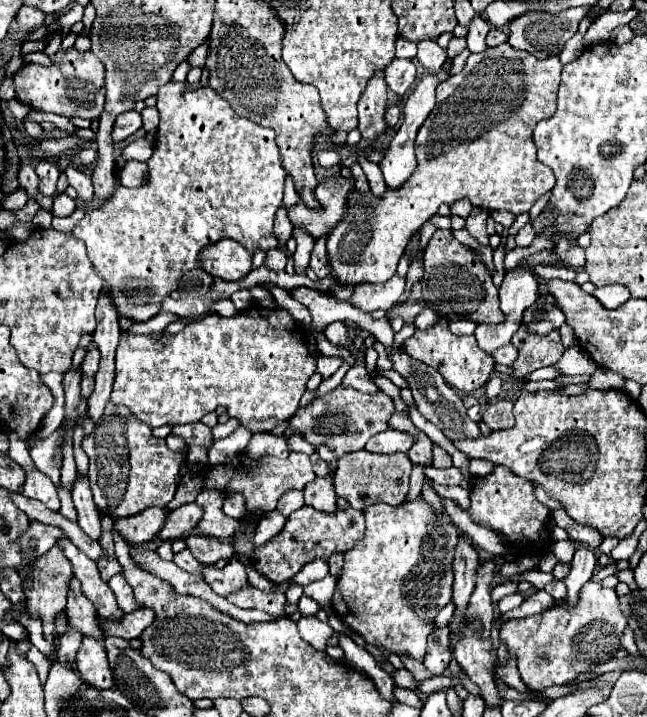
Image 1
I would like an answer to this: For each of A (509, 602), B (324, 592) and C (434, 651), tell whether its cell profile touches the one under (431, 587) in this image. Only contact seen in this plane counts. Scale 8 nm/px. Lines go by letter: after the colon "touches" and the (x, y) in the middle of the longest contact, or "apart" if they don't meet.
A: apart
B: touches (333, 591)
C: touches (426, 644)

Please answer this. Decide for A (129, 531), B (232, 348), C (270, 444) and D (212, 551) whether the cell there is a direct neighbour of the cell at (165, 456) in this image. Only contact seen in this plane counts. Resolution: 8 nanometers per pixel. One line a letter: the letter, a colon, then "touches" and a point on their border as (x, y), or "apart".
A: touches (141, 511)
B: touches (132, 412)
C: apart
D: apart

